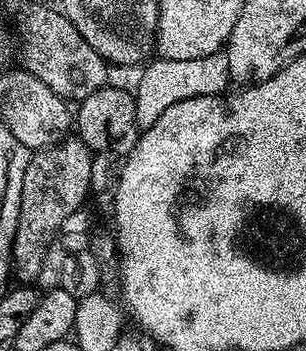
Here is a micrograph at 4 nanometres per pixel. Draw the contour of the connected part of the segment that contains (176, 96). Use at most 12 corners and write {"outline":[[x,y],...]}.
{"outline":[[224,50],[195,61],[157,57],[140,71],[137,125],[171,105],[220,95],[231,83]]}

